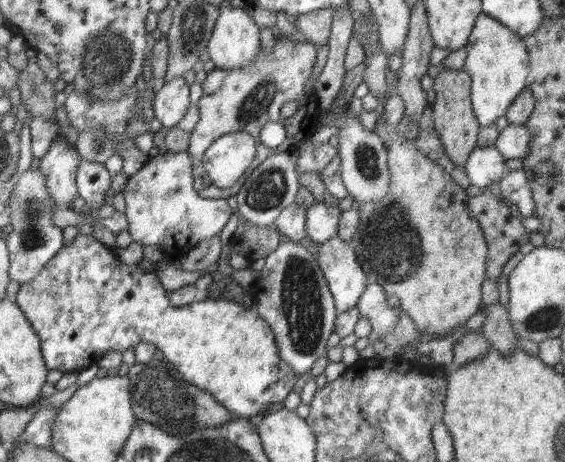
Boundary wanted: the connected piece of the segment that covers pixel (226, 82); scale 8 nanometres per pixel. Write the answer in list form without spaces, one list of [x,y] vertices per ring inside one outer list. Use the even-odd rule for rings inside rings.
[[[276,31],[276,44],[272,52],[260,51],[255,63],[249,67],[233,69],[215,69],[208,71],[201,84],[203,94],[199,99],[199,121],[191,131],[188,154],[192,159],[193,187],[202,198],[227,199],[235,196],[240,190],[240,183],[229,189],[221,189],[213,185],[202,167],[202,157],[208,147],[222,135],[244,131],[250,133],[255,140],[256,154],[254,166],[264,162],[270,155],[284,152],[290,145],[297,145],[310,137],[320,127],[321,111],[315,90],[308,91],[306,84],[314,76],[317,47],[304,41],[296,44],[290,36]],[[296,101],[300,108],[292,117],[286,119],[280,115],[280,108],[285,102]],[[267,122],[279,122],[286,129],[286,140],[276,148],[265,147],[259,140],[259,132]]]

